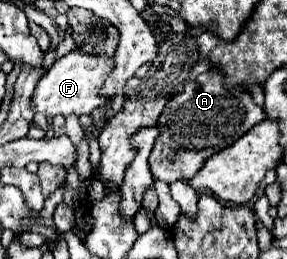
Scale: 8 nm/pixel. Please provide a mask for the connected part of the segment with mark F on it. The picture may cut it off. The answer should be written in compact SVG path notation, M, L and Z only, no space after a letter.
M75 49L67 55L63 55L61 59L57 59L53 63L53 67L47 71L45 77L39 79L35 93L33 93L33 105L37 109L37 113L47 115L47 117L55 117L55 115L89 115L95 107L99 105L107 105L111 101L111 97L103 97L101 95L101 87L105 83L105 79L111 75L115 67L115 55L97 55L97 53L85 53L81 49Z

